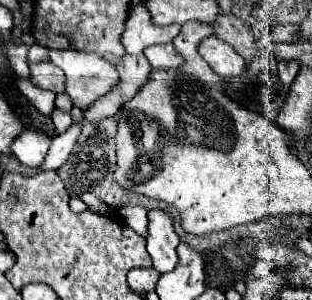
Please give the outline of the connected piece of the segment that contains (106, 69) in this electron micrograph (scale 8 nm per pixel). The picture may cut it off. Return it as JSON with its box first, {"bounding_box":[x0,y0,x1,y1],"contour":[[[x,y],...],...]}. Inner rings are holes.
{"bounding_box":[48,50,118,112],"contour":[[[48,50],[48,56],[66,74],[66,94],[72,106],[78,106],[82,112],[110,92],[118,80],[116,68],[92,52]]]}

